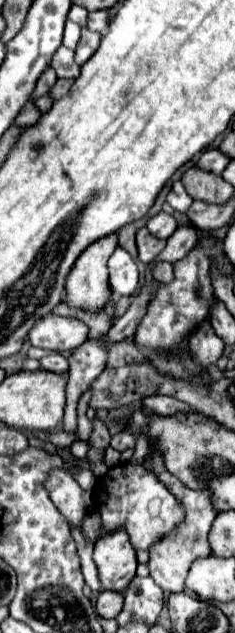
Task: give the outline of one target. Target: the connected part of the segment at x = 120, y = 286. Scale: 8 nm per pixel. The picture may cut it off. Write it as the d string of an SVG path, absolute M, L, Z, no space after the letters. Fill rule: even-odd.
M116 249L108 261L110 291L114 297L132 295L138 287L138 269L132 257L124 249Z

